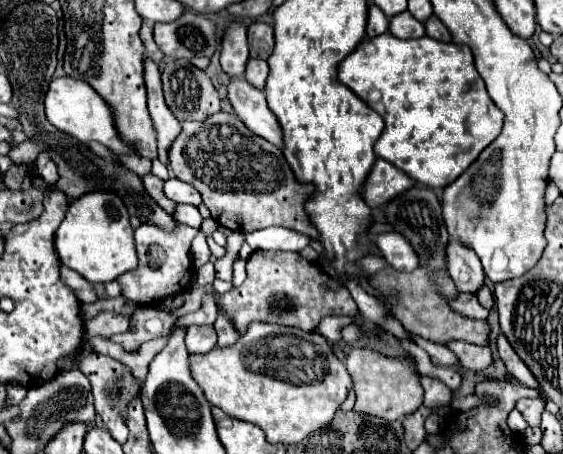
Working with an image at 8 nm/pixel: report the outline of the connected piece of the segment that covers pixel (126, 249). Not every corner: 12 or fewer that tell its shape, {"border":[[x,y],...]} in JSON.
{"border":[[94,190],[56,230],[62,264],[106,284],[138,266],[122,198]]}

